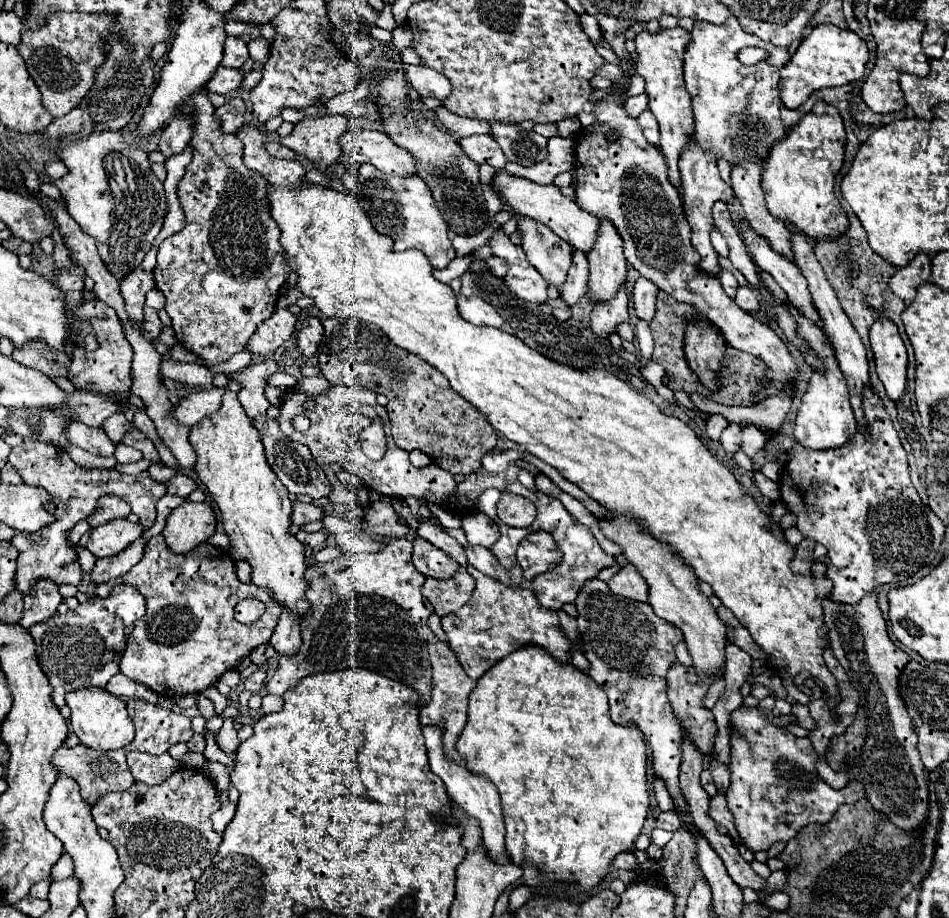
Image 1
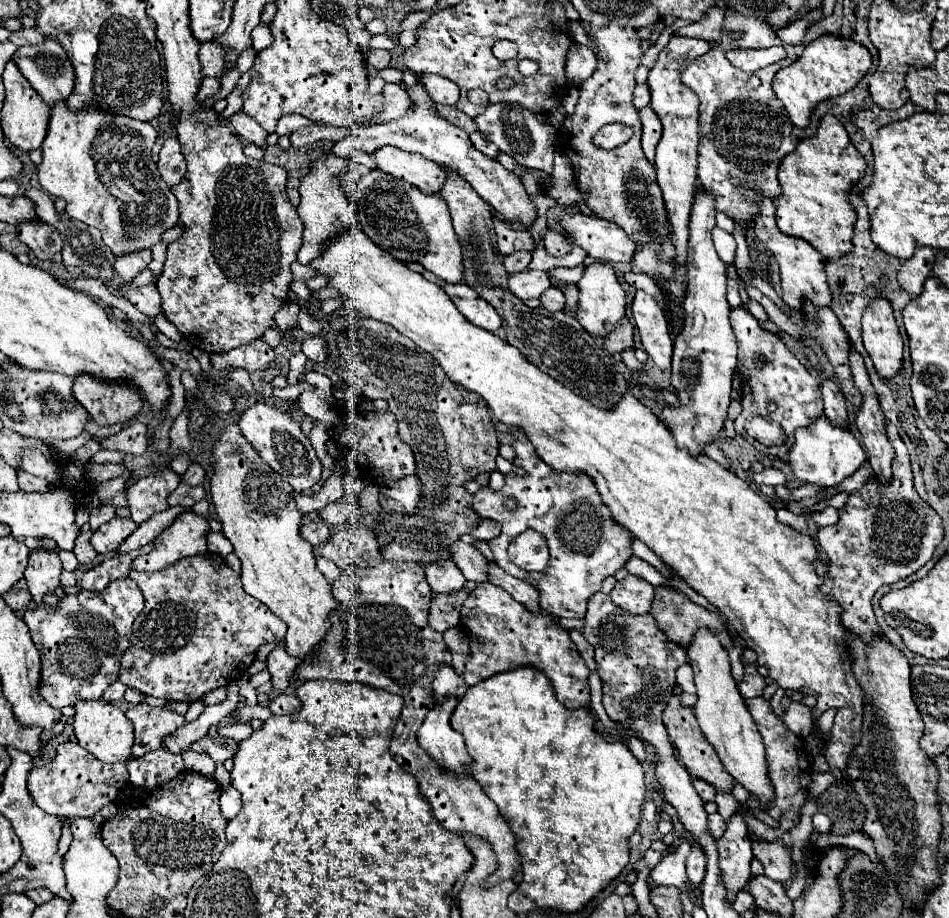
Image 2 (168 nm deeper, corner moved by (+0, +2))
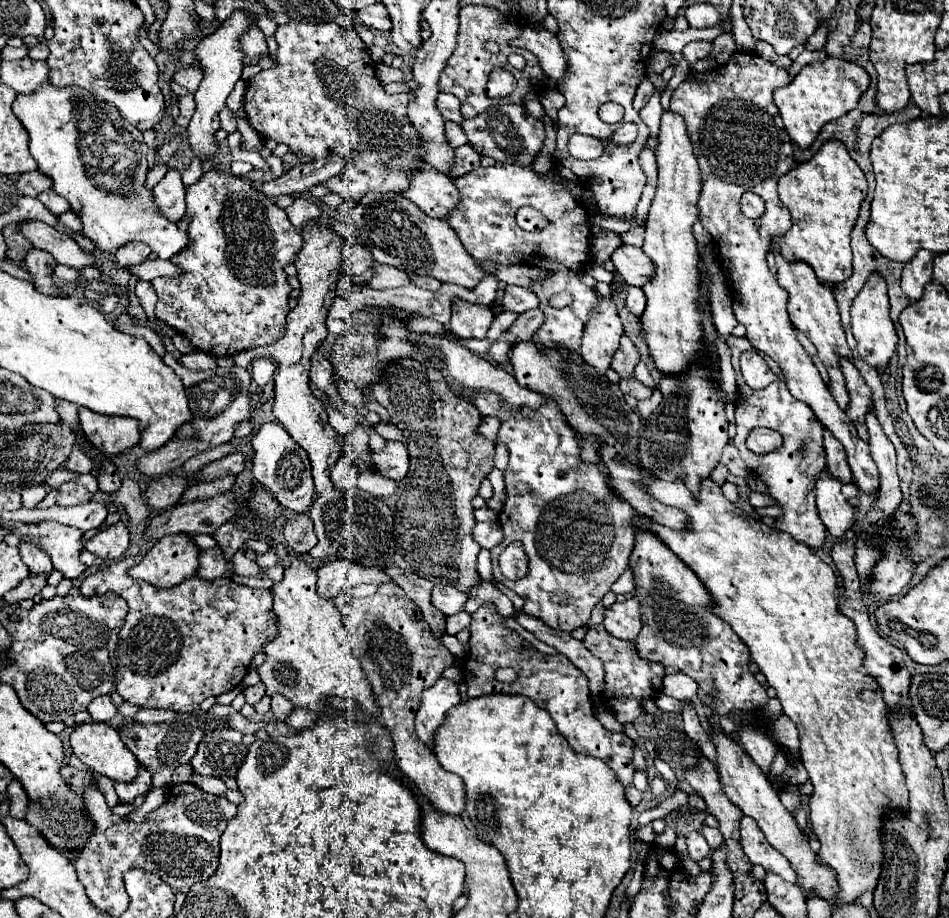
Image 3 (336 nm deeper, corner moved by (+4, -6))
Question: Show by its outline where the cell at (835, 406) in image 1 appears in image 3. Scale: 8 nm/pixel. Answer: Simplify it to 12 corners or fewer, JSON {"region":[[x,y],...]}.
{"region":[[828,468],[814,480],[826,530],[840,538],[854,526],[854,510]]}

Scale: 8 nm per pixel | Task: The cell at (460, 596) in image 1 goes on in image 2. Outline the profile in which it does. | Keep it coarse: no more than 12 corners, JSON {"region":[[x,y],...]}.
{"region":[[474,590],[432,596],[430,624],[438,632],[456,628],[460,608]]}

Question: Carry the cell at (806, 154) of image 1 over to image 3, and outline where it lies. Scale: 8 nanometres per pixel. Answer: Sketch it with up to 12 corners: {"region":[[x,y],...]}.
{"region":[[840,140],[780,176],[786,260],[852,274],[866,178]]}

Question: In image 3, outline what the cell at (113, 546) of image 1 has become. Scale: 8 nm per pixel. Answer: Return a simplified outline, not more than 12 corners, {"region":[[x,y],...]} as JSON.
{"region":[[118,522],[98,532],[86,550],[118,560],[128,550],[128,528]]}

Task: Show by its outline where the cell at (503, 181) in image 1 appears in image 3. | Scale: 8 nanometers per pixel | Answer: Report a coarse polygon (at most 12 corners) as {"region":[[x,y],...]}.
{"region":[[620,244],[610,254],[616,272],[644,286],[654,264],[642,248]]}

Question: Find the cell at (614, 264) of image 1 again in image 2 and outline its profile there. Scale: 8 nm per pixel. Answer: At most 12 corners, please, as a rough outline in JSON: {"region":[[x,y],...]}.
{"region":[[608,264],[578,282],[578,322],[608,336],[624,318],[624,290]]}

